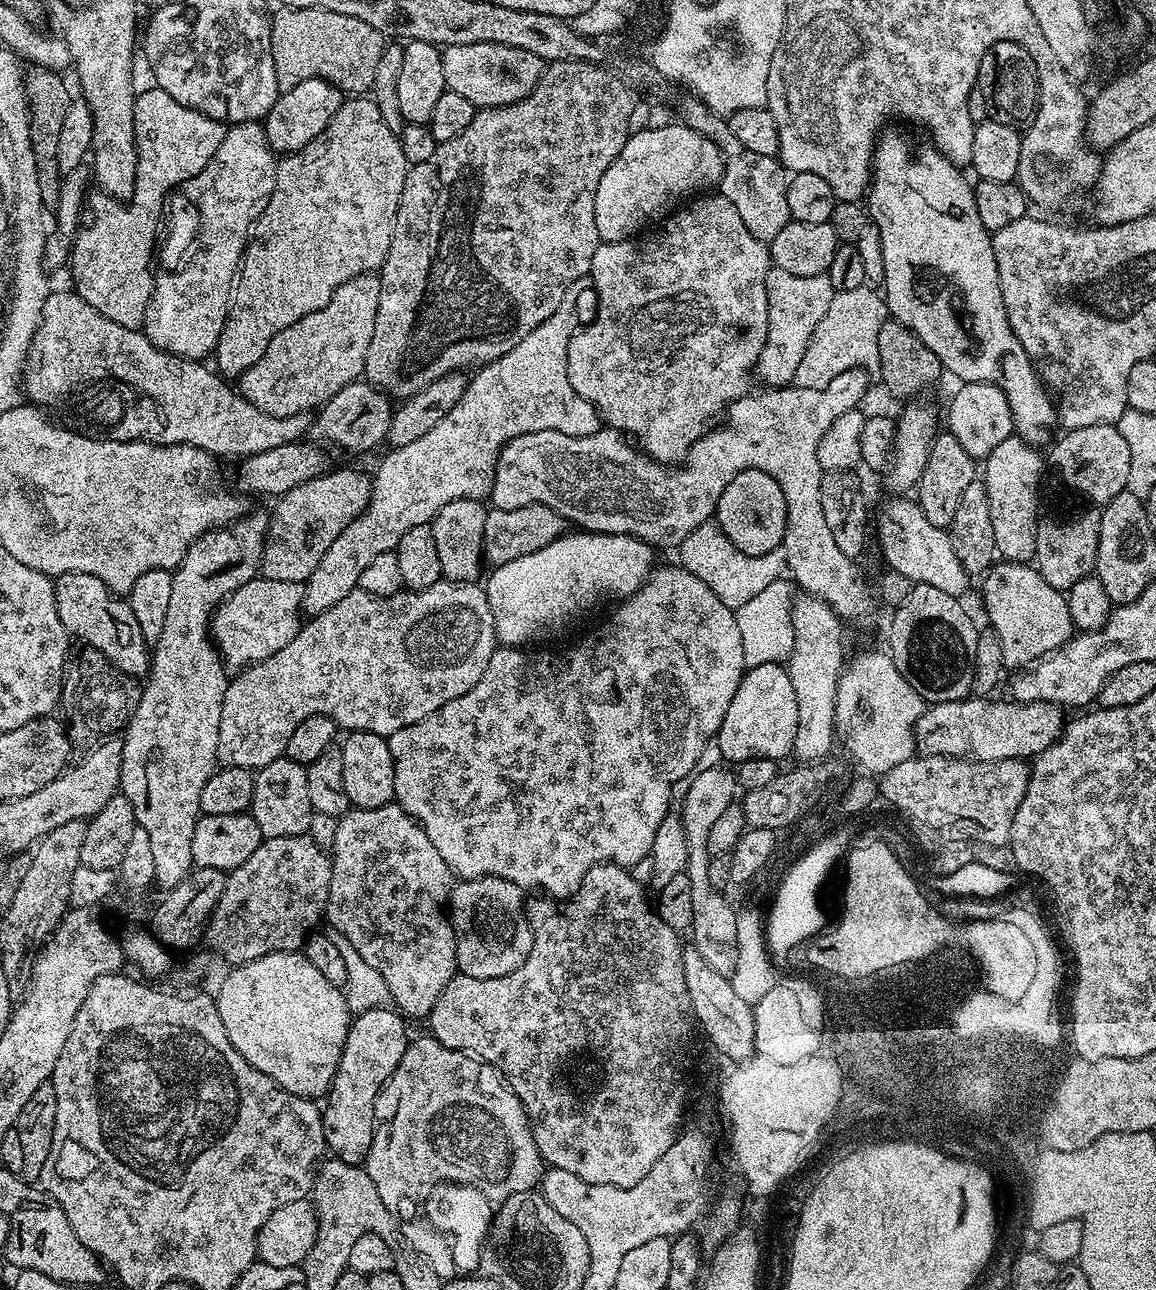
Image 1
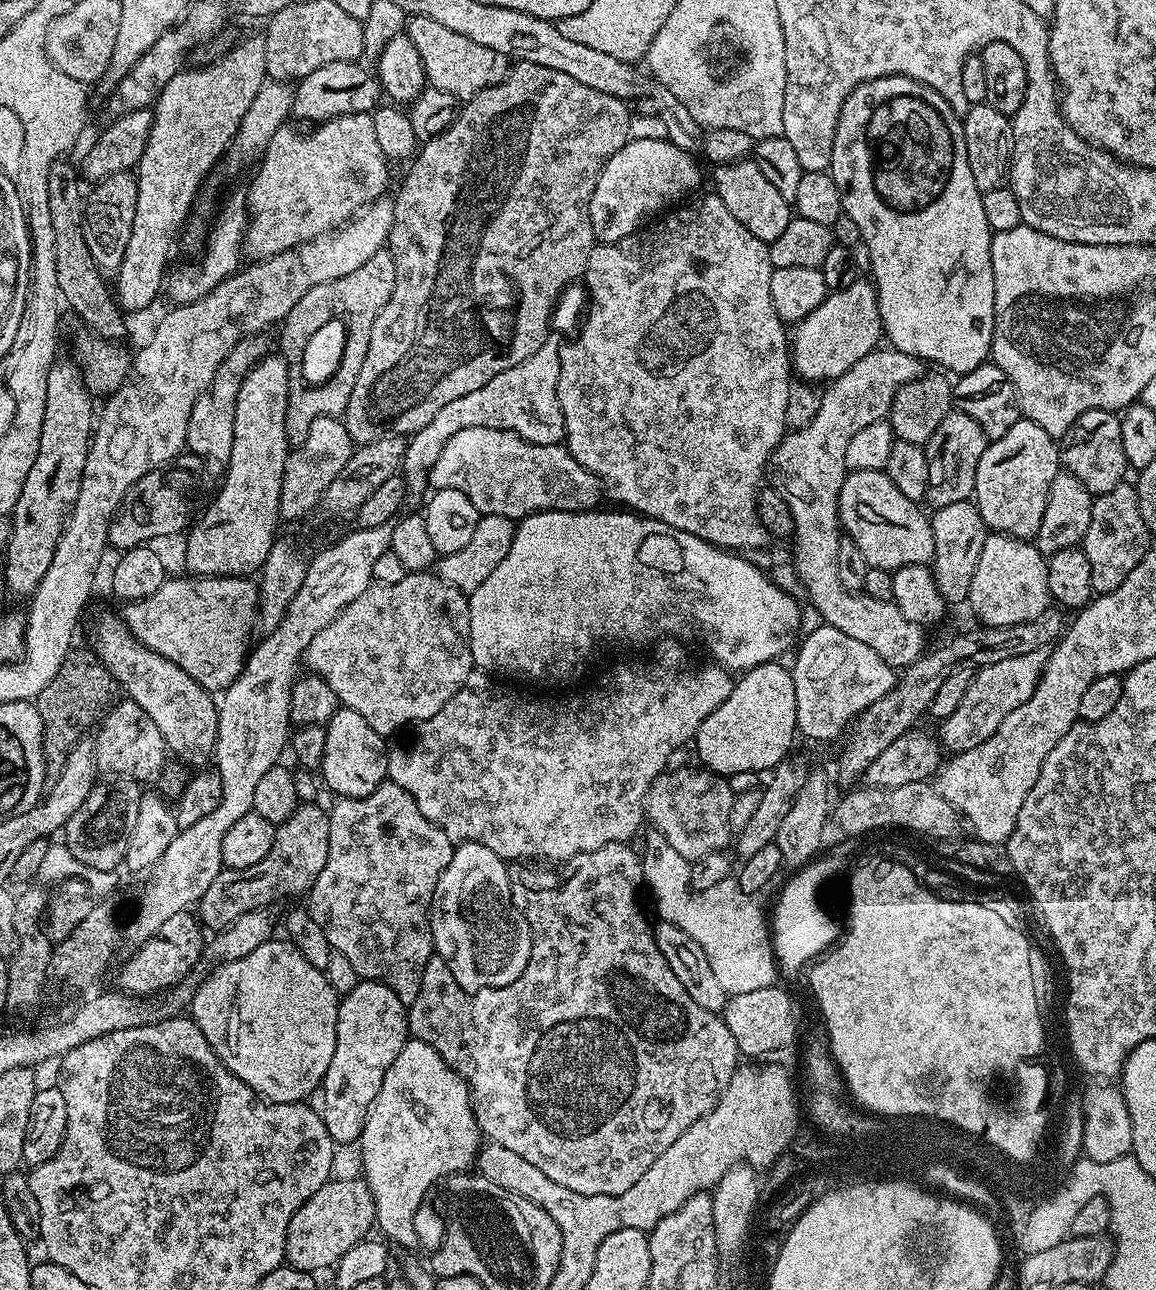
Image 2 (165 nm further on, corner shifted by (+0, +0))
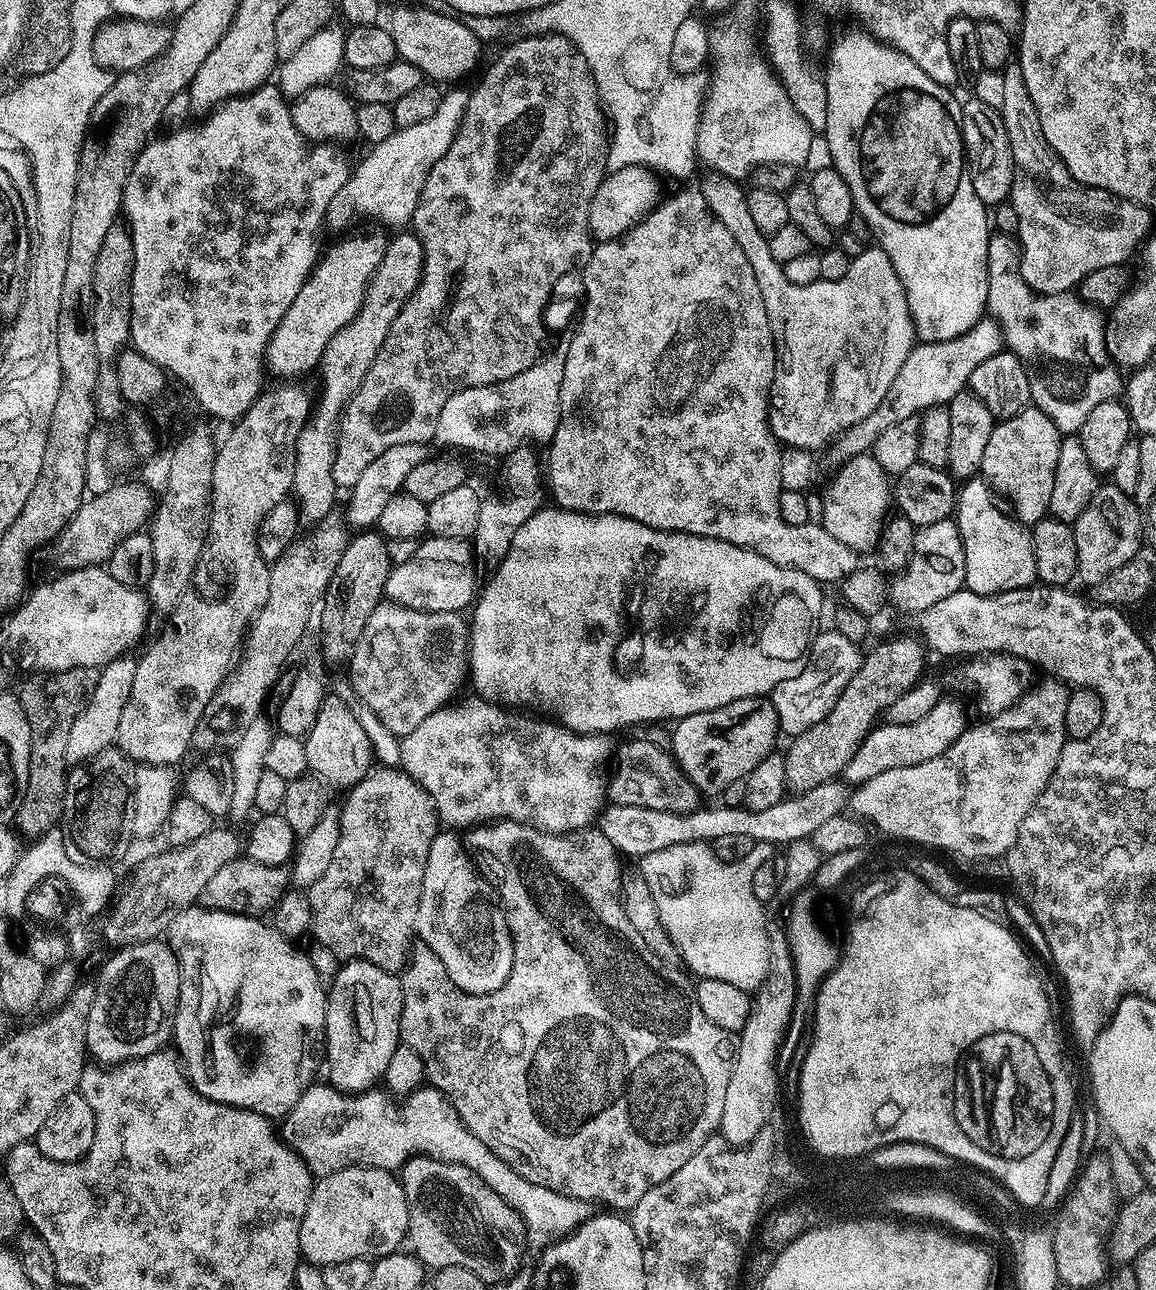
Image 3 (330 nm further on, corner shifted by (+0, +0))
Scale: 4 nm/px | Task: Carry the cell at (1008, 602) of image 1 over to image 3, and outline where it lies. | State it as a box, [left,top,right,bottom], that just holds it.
[954,480,1037,596]

